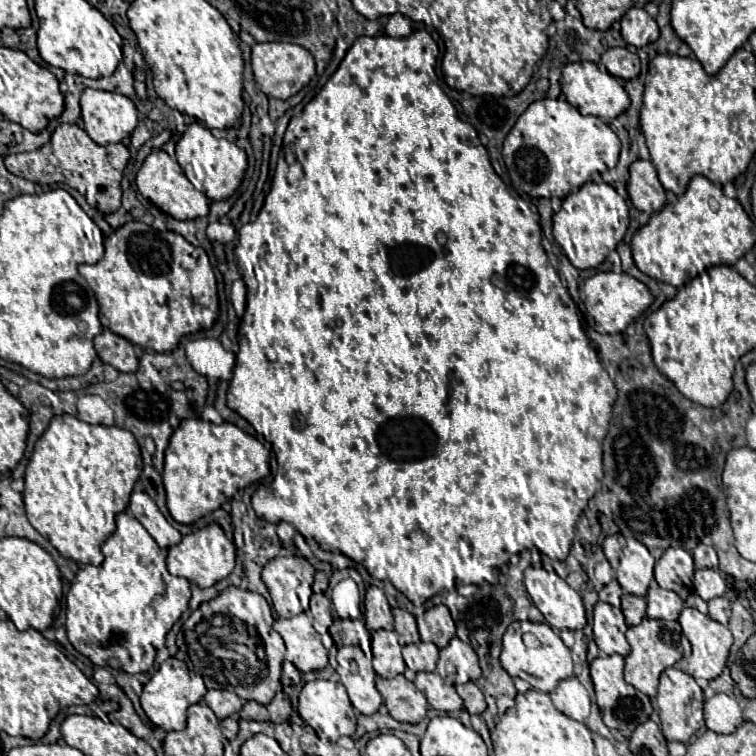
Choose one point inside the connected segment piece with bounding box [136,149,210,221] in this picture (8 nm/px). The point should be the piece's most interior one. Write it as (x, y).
(160, 179)

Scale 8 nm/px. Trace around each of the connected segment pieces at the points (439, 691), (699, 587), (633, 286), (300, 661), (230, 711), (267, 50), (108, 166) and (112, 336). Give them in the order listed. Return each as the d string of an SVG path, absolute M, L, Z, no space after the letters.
M416 673L414 685L426 695L430 707L438 711L458 711L462 709L462 699L454 685L446 683L438 673Z
M698 569L694 573L692 583L694 583L694 591L704 601L710 601L712 597L724 595L727 590L726 580L718 575L718 571L714 571L714 569Z
M602 271L586 279L580 286L580 297L586 305L586 316L594 320L598 333L622 333L634 319L638 319L652 303L652 293L644 283L630 277L628 273Z
M304 613L288 619L276 619L274 631L278 631L286 643L286 659L302 673L318 671L328 665L328 651Z
M208 689L204 695L204 703L214 711L214 715L222 721L226 717L238 715L242 707L242 699L236 693L230 691L218 691L218 689Z
M256 43L252 47L252 71L260 91L274 99L288 99L296 95L314 77L314 57L300 45L292 43Z
M60 123L52 131L50 141L46 145L42 145L40 149L36 149L32 153L8 155L8 157L4 157L4 165L10 173L24 177L32 183L38 183L42 187L54 185L54 183L64 183L64 185L80 191L80 195L86 197L88 205L92 205L94 209L98 209L100 213L106 215L106 213L114 213L120 209L120 197L122 197L120 181L122 181L122 173L124 173L128 159L130 159L130 153L126 149L126 145L122 145L122 143L96 145L82 127Z
M104 329L94 339L94 347L96 347L98 357L104 363L110 363L114 369L118 369L122 373L132 373L132 371L136 371L136 367L140 367L138 357L134 353L134 345L128 339L120 337L108 329Z

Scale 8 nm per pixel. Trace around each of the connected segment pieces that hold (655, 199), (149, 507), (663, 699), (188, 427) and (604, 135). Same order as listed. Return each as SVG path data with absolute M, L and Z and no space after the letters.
M636 159L630 165L628 195L636 209L652 215L666 205L666 191L658 181L656 169L646 159Z
M144 491L132 493L128 511L132 511L132 515L144 525L144 529L154 537L158 547L168 549L182 539L182 535L166 521L166 517L160 513L156 503L152 503L152 499L144 495Z
M668 667L662 671L660 675L660 685L658 685L658 713L660 713L660 727L666 739L670 741L682 741L688 743L692 739L692 735L704 727L704 693L698 687L698 683L694 681L694 677L690 677L688 673L676 669L676 667Z
M184 419L172 433L162 481L166 489L166 505L178 523L192 523L200 515L221 508L240 490L270 473L270 451L252 435L232 423L208 423L202 419Z
M540 99L534 101L516 121L512 131L504 139L502 147L504 163L510 175L510 181L514 189L522 189L530 197L560 197L564 199L570 193L576 193L590 177L592 173L604 173L606 169L612 169L618 163L620 155L620 139L616 133L598 117L582 115L576 107L572 107L564 99Z

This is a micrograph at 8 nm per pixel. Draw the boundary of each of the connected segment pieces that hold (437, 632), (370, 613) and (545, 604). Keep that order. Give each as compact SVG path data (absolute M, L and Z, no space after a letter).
M434 605L424 615L416 617L421 641L432 642L438 649L444 649L456 635L454 621L446 605Z
M369 586L364 597L364 619L366 619L366 629L376 631L376 629L392 629L394 619L390 605L386 601L386 595L382 589L376 586Z
M550 567L524 569L524 585L534 605L544 615L546 623L554 629L582 629L586 625L586 613L582 597Z

